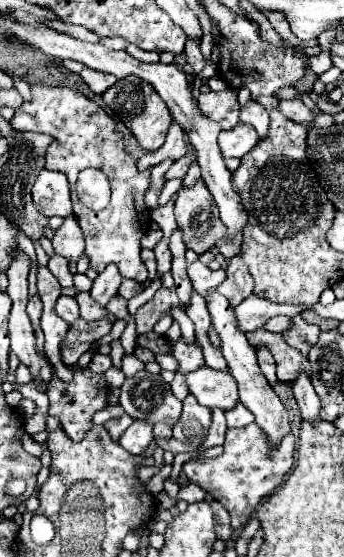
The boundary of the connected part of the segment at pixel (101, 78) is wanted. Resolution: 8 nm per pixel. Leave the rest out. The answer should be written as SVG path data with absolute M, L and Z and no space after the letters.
M83 67L83 71L81 71L81 77L83 77L83 81L89 85L89 89L93 91L93 93L105 93L111 85L115 85L115 75L109 75L109 73L101 73L101 71L95 71L95 69L87 69L87 67Z

